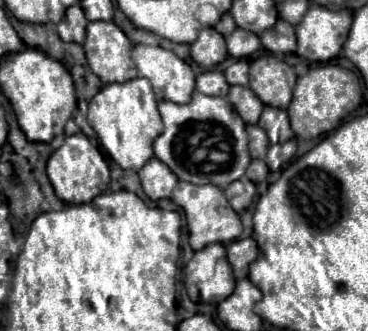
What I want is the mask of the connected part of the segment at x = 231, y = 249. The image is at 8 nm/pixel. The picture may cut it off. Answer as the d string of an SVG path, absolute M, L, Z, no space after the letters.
M252 237L248 239L236 239L228 247L228 261L234 269L234 277L242 279L248 277L248 265L258 257L258 247Z

